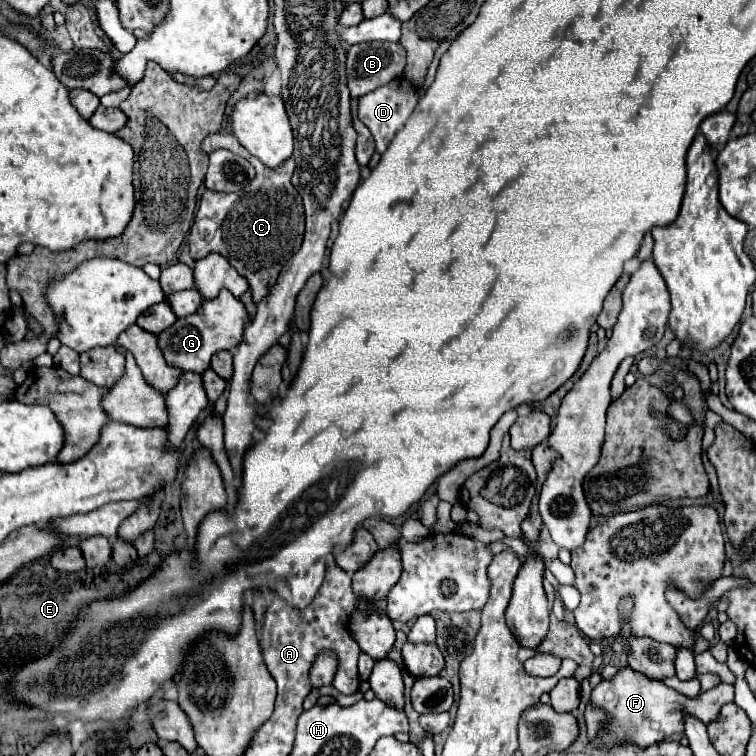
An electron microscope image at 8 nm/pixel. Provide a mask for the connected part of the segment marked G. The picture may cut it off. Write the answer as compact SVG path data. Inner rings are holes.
M221 290L221 294L213 300L205 300L203 306L197 310L197 314L177 318L177 322L159 334L159 346L165 354L165 360L171 366L177 366L185 372L205 372L209 368L209 362L213 354L221 350L233 352L237 344L243 338L245 324L249 320L245 304L235 298L229 290Z

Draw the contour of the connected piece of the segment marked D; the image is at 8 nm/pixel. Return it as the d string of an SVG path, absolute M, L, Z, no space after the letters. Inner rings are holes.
M397 78L369 94L365 94L359 100L359 120L371 130L373 138L375 138L375 150L379 154L383 154L387 150L387 146L391 144L391 140L395 138L395 134L405 126L405 120L411 116L411 112L417 106L417 90L413 84L405 82L405 78Z

